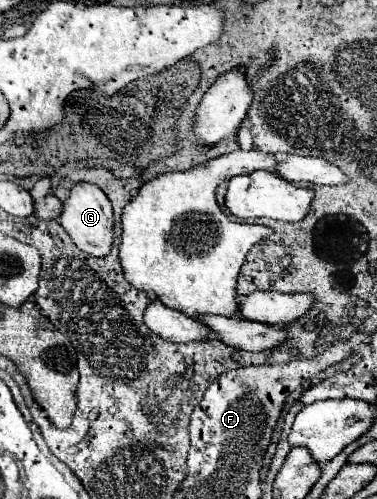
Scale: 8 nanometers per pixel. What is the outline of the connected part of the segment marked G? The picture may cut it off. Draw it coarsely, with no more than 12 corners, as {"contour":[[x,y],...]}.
{"contour":[[74,185],[58,223],[88,255],[106,257],[114,239],[110,199]]}

